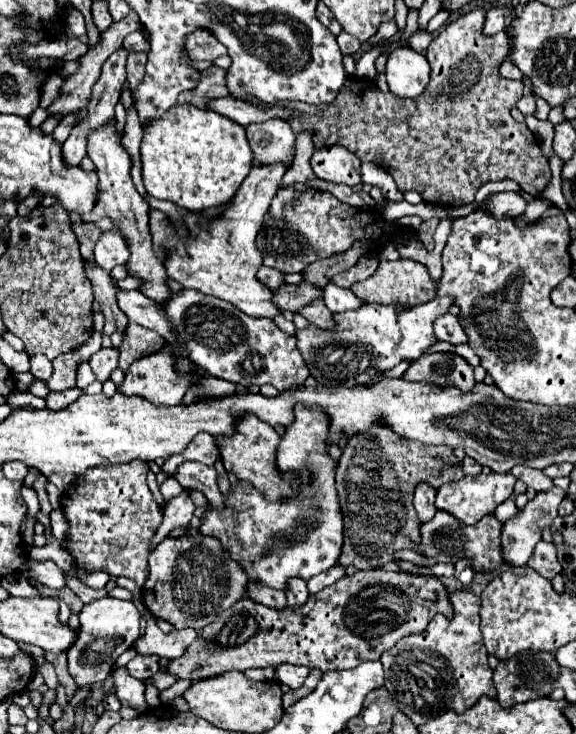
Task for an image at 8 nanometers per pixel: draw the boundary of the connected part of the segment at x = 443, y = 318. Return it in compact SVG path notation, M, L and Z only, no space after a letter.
M444 313L434 321L434 335L438 341L448 341L452 345L468 343L468 335L464 333L460 319L452 313Z

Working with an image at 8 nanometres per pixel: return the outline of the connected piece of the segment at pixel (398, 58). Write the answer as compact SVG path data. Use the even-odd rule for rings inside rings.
M398 47L386 63L386 81L394 95L402 99L418 97L430 79L430 65L422 53L408 47Z

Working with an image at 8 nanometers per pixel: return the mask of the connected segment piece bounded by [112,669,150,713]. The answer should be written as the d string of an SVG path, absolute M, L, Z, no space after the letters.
M116 669L112 675L114 675L114 683L116 683L116 695L122 705L134 707L138 713L144 713L150 709L144 699L144 683L142 681L128 677L126 669Z

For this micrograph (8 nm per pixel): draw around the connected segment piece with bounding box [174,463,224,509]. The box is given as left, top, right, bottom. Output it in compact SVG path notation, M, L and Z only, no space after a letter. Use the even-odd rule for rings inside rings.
M184 463L184 469L176 469L174 479L178 479L178 483L184 489L190 487L190 489L202 491L214 509L222 509L224 497L222 497L218 485L216 485L216 469L214 467Z

